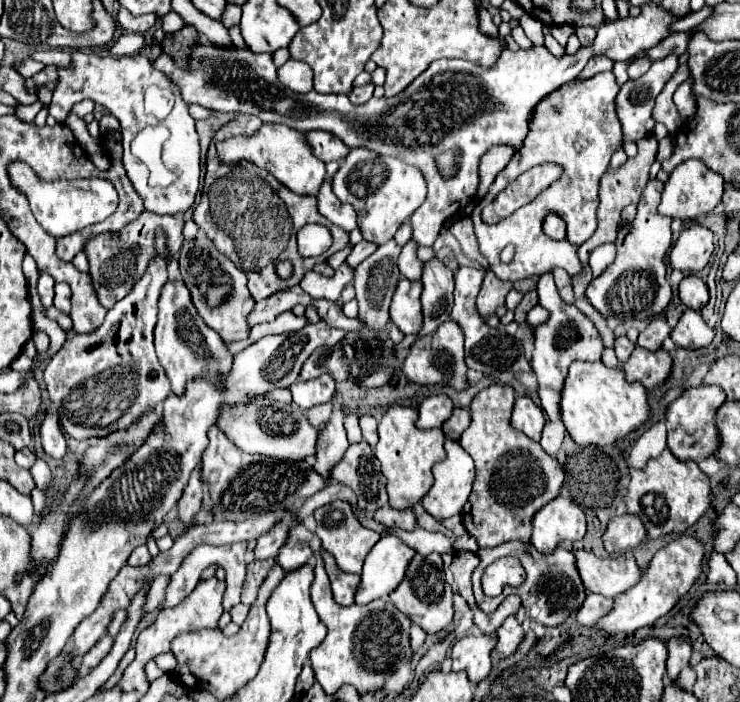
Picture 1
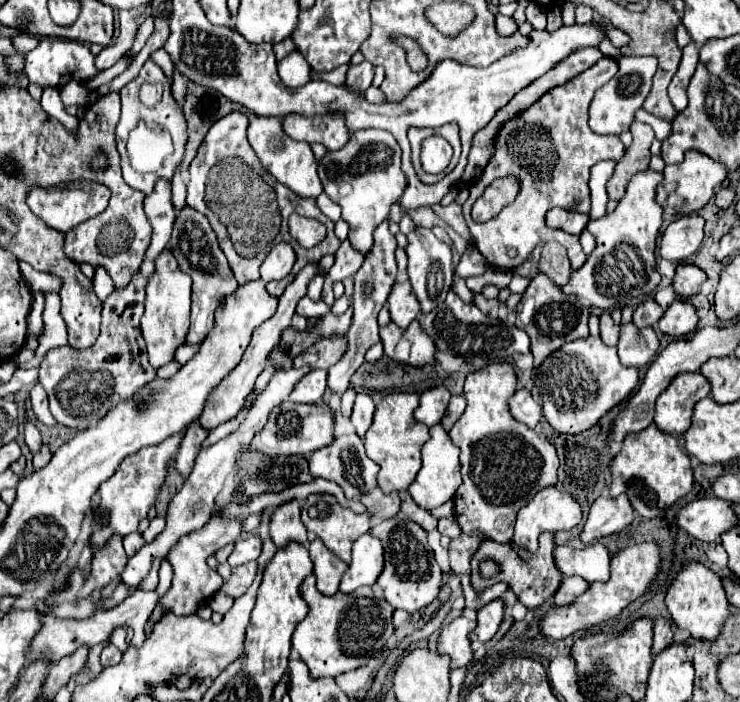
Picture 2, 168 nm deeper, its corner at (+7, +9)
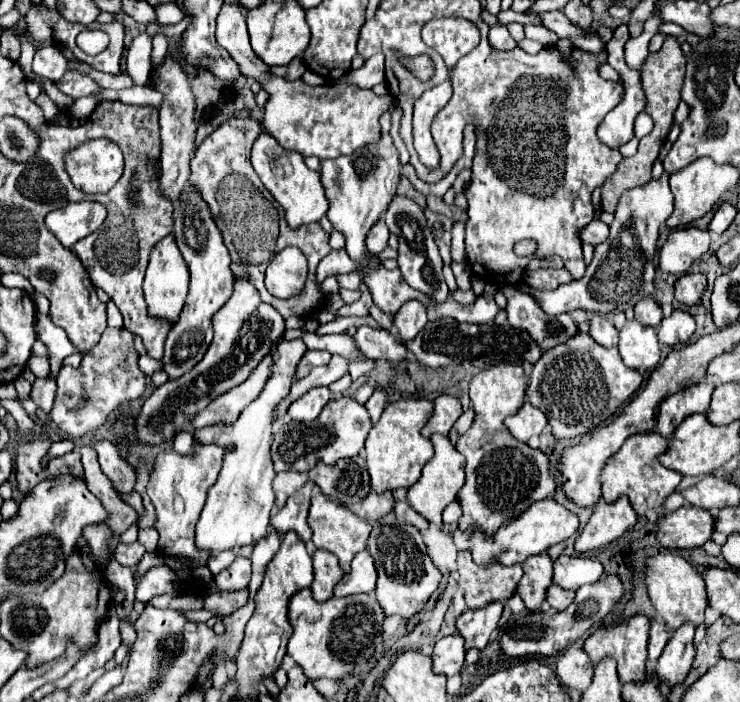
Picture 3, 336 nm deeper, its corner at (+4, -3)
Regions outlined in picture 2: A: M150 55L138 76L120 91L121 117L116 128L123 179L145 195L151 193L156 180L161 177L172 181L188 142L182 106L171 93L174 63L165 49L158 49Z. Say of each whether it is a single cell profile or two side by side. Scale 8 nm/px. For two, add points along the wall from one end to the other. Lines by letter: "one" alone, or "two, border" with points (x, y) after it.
A: two, border (149, 57), (159, 66), (170, 83)

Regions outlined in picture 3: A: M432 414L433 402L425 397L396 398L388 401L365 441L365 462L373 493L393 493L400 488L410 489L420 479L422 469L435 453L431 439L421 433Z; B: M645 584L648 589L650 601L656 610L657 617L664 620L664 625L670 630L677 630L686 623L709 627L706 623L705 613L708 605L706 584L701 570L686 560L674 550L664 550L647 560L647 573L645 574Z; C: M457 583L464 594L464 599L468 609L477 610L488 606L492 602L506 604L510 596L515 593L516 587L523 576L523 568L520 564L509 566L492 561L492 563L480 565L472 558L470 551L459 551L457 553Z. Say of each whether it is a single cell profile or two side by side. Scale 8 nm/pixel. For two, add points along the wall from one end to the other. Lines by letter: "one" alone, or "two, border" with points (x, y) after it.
A: one
B: one
C: one

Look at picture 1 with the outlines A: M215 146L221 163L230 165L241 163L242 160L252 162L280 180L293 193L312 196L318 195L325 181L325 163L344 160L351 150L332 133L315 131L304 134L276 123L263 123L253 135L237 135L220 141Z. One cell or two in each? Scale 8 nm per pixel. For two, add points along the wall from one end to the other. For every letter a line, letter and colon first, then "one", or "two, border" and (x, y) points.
A: two, border (305, 134), (312, 152), (324, 163)

